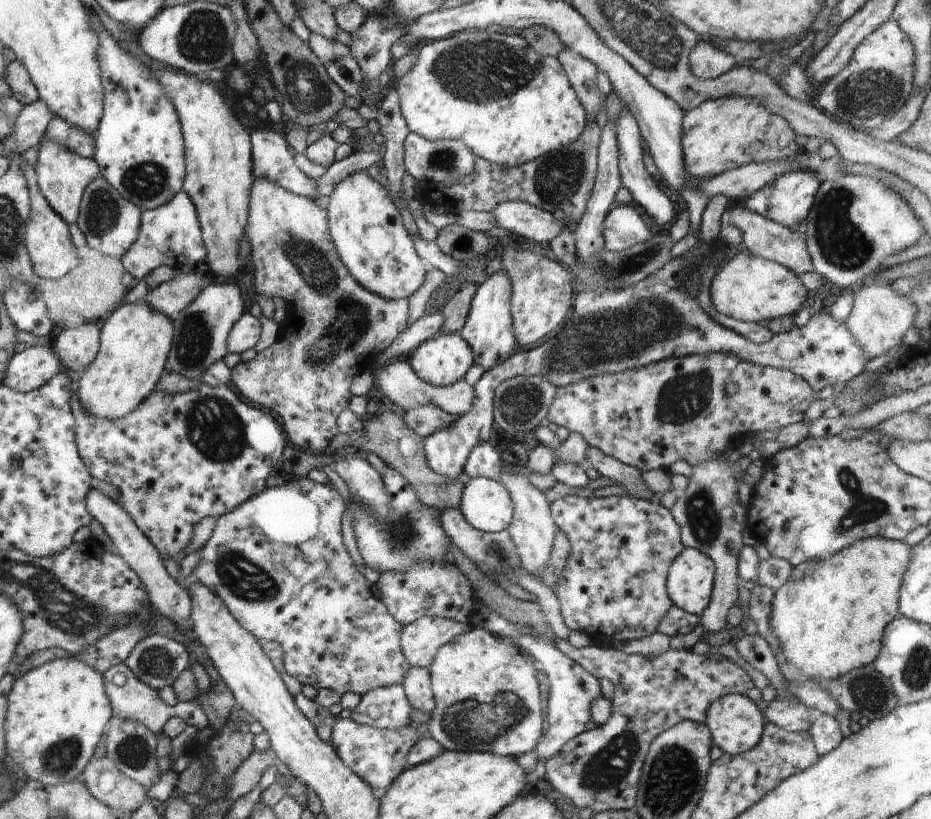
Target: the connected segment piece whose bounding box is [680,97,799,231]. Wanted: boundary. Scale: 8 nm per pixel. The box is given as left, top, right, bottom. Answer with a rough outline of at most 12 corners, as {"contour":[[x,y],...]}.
{"contour":[[744,97],[685,111],[681,149],[690,231],[701,183],[749,162],[790,160],[784,117]]}

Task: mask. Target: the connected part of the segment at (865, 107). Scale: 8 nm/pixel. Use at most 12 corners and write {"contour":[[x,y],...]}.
{"contour":[[890,18],[816,96],[871,133],[915,88],[915,50]]}

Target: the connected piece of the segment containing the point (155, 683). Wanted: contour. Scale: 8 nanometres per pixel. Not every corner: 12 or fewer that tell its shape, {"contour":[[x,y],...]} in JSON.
{"contour":[[156,633],[124,662],[157,691],[191,663],[186,646]]}

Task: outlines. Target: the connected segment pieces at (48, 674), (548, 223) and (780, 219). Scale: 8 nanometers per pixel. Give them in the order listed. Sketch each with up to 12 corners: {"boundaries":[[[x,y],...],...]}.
{"boundaries":[[[74,656],[15,679],[7,757],[26,780],[82,774],[114,717]],[[524,201],[499,202],[496,227],[534,242],[566,229],[552,213]],[[790,171],[751,194],[746,206],[798,230],[821,182]]]}

